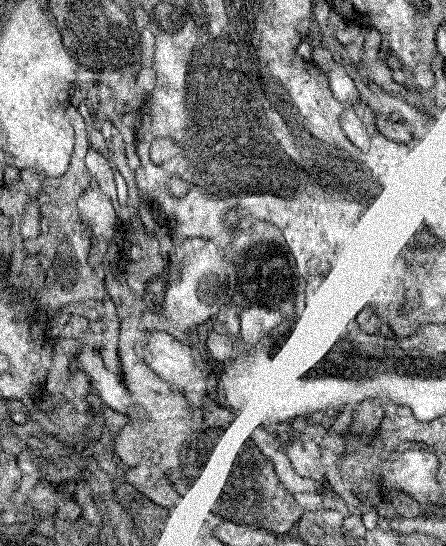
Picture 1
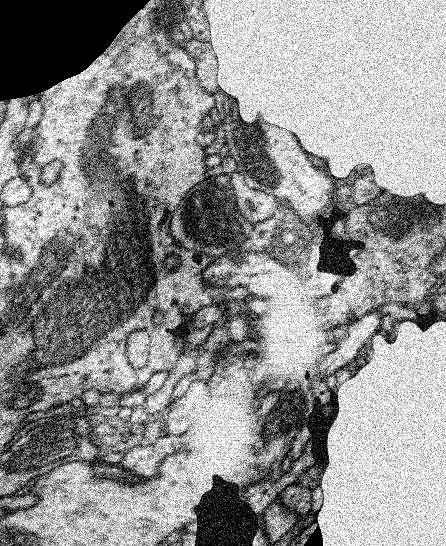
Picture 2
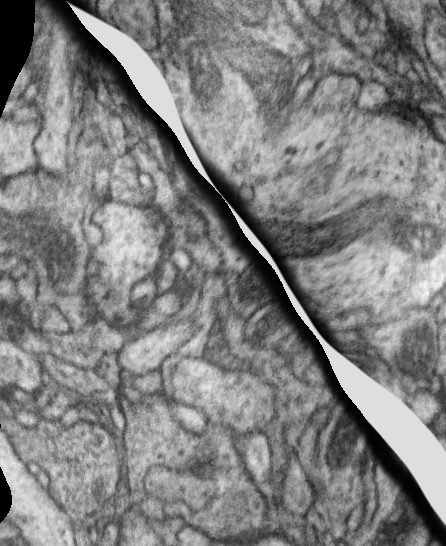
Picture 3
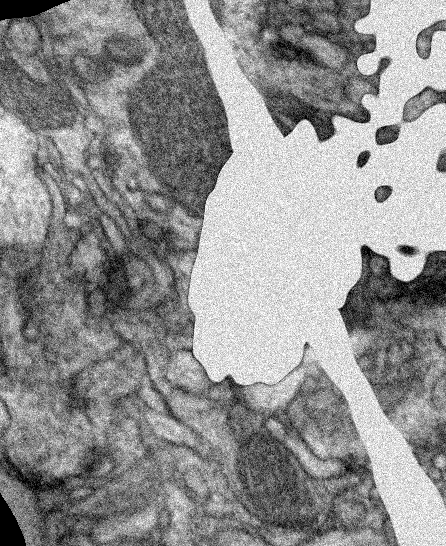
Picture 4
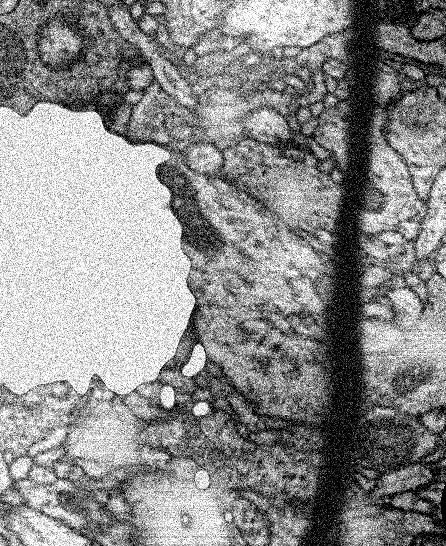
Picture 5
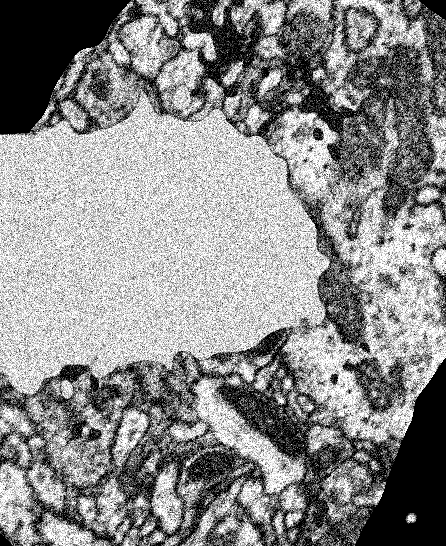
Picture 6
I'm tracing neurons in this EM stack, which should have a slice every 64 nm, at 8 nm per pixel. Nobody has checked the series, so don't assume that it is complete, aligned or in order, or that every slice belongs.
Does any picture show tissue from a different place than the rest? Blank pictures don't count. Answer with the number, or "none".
5

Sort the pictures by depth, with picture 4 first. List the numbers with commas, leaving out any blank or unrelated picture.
4, 1, 2, 6, 3

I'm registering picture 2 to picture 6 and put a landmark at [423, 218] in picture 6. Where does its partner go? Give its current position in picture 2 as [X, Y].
[25, 233]

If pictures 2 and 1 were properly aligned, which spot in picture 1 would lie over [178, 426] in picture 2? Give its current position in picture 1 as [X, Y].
[92, 159]

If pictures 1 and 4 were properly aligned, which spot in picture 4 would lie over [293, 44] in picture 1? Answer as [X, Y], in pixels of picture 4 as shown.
[256, 33]

